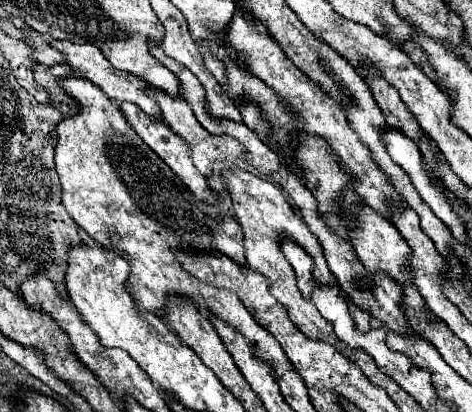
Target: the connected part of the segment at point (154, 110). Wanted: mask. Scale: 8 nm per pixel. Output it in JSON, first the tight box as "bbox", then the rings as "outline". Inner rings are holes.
{"bbox":[50,39,162,119],"outline":[[[52,39],[50,43],[52,43],[54,49],[58,49],[60,53],[66,55],[64,61],[66,61],[66,65],[68,65],[74,73],[78,73],[80,77],[84,77],[84,79],[92,81],[94,85],[98,85],[98,87],[100,87],[104,93],[108,93],[108,97],[112,97],[116,103],[122,103],[122,101],[136,103],[136,105],[138,105],[140,109],[144,109],[144,113],[148,113],[150,117],[162,119],[156,101],[152,101],[152,97],[148,97],[148,95],[144,93],[146,83],[144,83],[142,79],[138,79],[136,75],[128,73],[128,71],[120,71],[120,69],[112,67],[112,63],[102,55],[102,51],[100,51],[96,45],[92,45],[92,43],[76,45],[76,43],[70,43],[70,41],[54,41],[54,39]]]}

